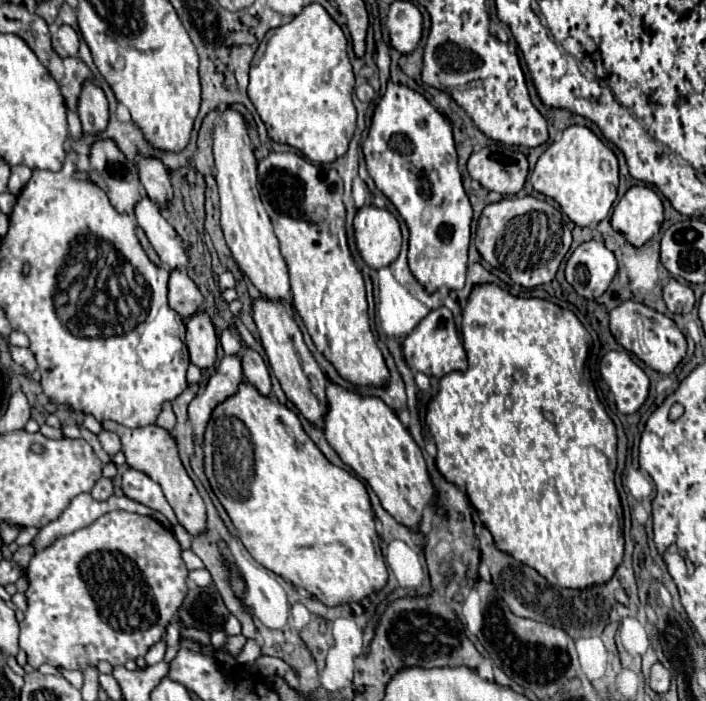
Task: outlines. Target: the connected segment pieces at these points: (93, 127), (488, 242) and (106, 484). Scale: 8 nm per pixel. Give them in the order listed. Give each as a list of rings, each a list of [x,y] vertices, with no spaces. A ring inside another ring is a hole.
[[[92,82],[84,84],[78,102],[78,116],[82,120],[84,134],[100,136],[106,130],[110,114],[108,114],[108,100],[102,88],[98,88]]]
[[[534,196],[504,198],[484,208],[478,220],[474,244],[490,266],[508,272],[516,284],[534,288],[550,282],[556,276],[560,262],[570,250],[572,234],[562,218],[562,212],[550,202],[538,200]],[[540,216],[544,216],[544,222]]]
[[[102,476],[102,478],[94,484],[94,488],[92,488],[92,496],[94,496],[96,500],[106,500],[110,494],[112,494],[112,480]]]

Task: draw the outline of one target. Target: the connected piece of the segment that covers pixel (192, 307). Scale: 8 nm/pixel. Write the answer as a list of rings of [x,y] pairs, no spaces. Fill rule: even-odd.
[[[178,270],[178,272],[170,272],[168,302],[170,302],[170,308],[174,308],[182,318],[190,318],[198,310],[202,310],[204,298],[196,288],[196,284],[190,280],[190,276]]]

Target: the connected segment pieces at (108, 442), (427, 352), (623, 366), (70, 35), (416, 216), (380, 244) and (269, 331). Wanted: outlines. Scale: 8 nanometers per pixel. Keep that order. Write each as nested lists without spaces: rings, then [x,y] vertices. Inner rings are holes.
[[[102,430],[102,432],[98,434],[98,438],[100,438],[100,442],[102,442],[102,448],[104,448],[110,456],[120,450],[120,438],[118,438],[114,432]]]
[[[444,306],[432,310],[418,324],[418,328],[414,328],[414,332],[410,332],[404,338],[402,352],[404,352],[404,360],[406,360],[410,370],[424,372],[426,376],[434,376],[434,378],[444,378],[446,374],[456,372],[456,370],[466,370],[466,366],[468,366],[466,364],[466,352],[464,352],[462,340],[458,336],[452,312]]]
[[[608,352],[600,362],[600,374],[610,386],[622,414],[634,414],[646,402],[650,380],[628,352]]]
[[[62,24],[58,26],[58,30],[52,34],[52,48],[60,54],[60,56],[76,56],[78,54],[78,34],[72,26]]]
[[[388,82],[384,96],[374,108],[372,124],[368,138],[364,140],[364,156],[368,172],[376,182],[376,188],[382,190],[388,200],[396,206],[400,216],[406,220],[410,230],[410,250],[408,264],[420,284],[426,284],[430,292],[446,286],[450,290],[464,288],[466,266],[468,266],[468,244],[470,244],[470,224],[472,224],[472,206],[462,186],[462,176],[458,170],[458,154],[452,138],[450,120],[440,114],[422,94],[416,90]]]
[[[362,206],[354,218],[356,246],[370,268],[390,266],[400,254],[400,224],[388,210]]]
[[[266,298],[254,300],[254,322],[258,326],[258,334],[262,340],[262,346],[266,350],[270,368],[274,376],[278,378],[286,398],[294,404],[294,408],[314,426],[320,426],[328,414],[328,398],[326,398],[326,384],[328,378],[320,370],[318,362],[310,354],[310,350],[304,344],[302,332],[292,320],[292,316],[286,312],[286,308],[280,302],[270,302]]]

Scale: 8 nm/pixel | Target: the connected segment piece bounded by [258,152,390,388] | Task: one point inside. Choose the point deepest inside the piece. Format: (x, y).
(304, 201)

